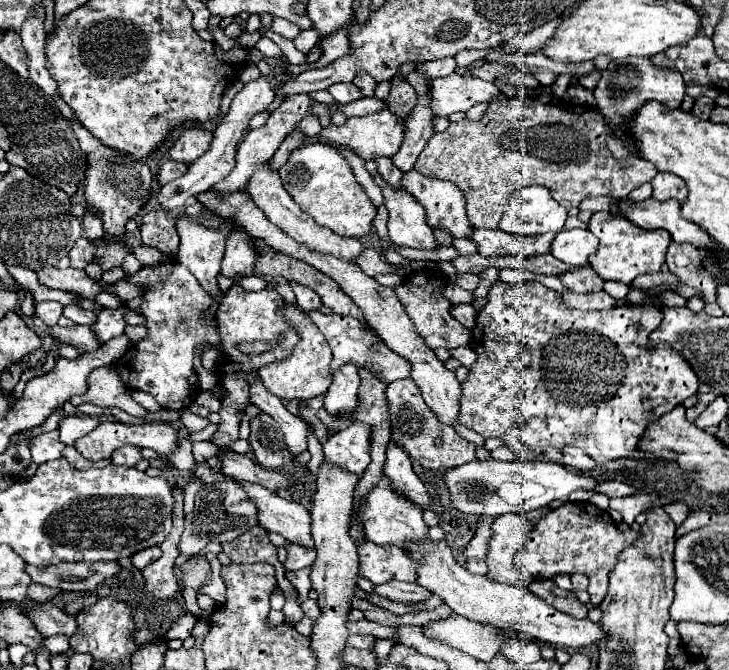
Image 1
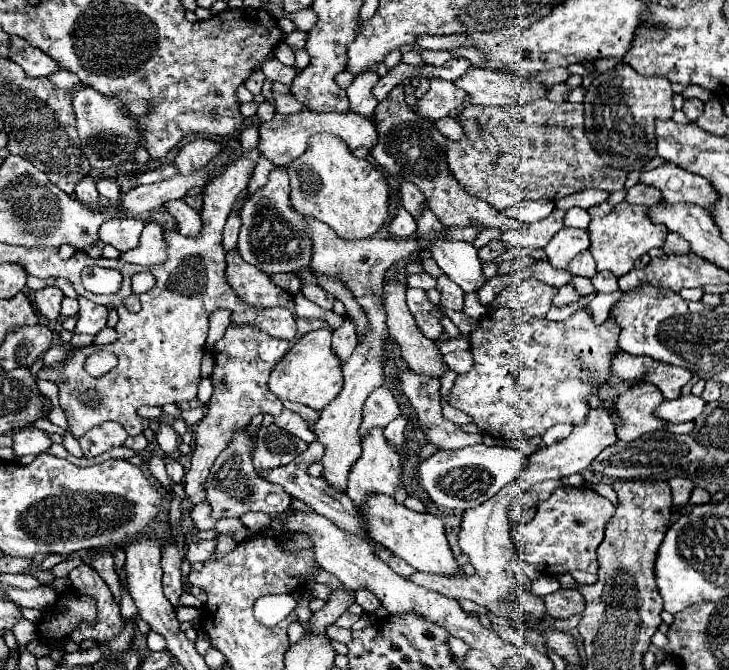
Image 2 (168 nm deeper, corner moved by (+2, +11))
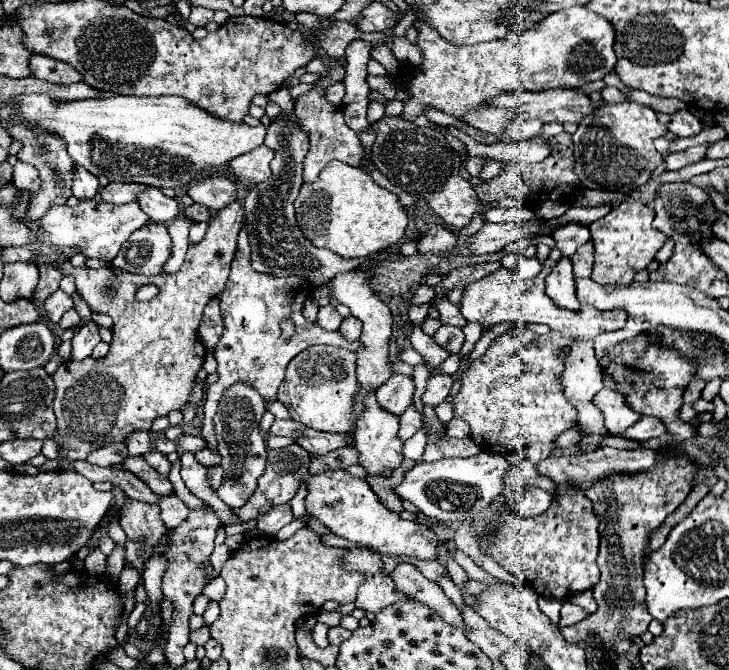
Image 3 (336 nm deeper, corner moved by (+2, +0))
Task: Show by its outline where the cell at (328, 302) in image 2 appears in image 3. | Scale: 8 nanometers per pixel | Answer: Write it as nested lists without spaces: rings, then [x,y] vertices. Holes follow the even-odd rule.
[[[327,304],[323,308],[319,308],[319,314],[317,314],[317,322],[323,330],[337,330],[343,322],[343,316],[335,310],[333,304]]]

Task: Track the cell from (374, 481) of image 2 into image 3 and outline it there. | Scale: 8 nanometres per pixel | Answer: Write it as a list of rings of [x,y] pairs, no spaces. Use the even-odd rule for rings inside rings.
[[[369,392],[367,400],[363,400],[363,412],[353,430],[355,448],[359,450],[359,464],[367,470],[367,474],[381,474],[385,470],[395,470],[401,464],[403,442],[399,440],[397,430],[399,430],[399,416],[391,416],[391,412],[383,412],[383,408],[379,408],[379,402],[375,400],[375,392]]]

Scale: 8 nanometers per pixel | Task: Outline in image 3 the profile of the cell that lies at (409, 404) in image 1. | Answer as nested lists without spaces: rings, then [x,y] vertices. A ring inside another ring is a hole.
[[[435,374],[435,376],[431,376],[429,384],[427,384],[427,392],[423,394],[423,404],[431,404],[431,406],[441,404],[451,394],[453,382],[455,380],[453,380],[451,374]]]

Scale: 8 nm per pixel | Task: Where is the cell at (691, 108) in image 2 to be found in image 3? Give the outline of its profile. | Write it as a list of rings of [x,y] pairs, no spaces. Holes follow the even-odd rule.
[[[677,110],[671,116],[671,122],[667,124],[667,128],[675,136],[695,136],[703,130],[703,124],[689,110]]]

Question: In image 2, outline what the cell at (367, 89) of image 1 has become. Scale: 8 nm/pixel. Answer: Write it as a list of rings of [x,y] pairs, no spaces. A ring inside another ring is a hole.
[[[365,71],[355,75],[351,87],[347,87],[347,97],[351,101],[351,109],[363,115],[371,115],[377,107],[377,99],[373,97],[371,89],[379,81],[379,75],[373,71]]]

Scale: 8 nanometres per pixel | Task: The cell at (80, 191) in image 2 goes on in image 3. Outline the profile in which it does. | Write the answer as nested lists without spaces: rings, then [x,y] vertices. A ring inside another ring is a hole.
[[[79,164],[73,170],[73,196],[79,200],[89,200],[95,198],[99,190],[99,180],[85,168],[79,168]]]

